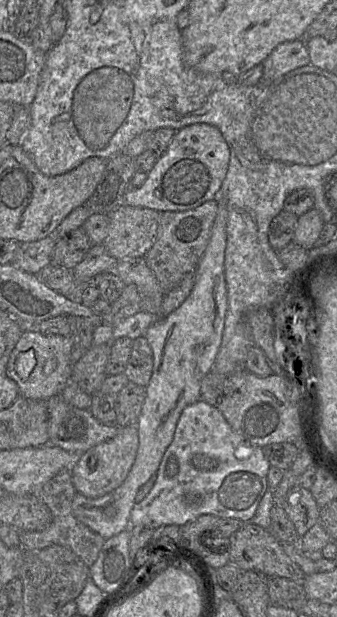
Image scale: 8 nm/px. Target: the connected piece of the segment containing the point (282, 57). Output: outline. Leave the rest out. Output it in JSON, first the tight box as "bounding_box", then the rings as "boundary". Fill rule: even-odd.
{"bounding_box":[257,39,311,87],"boundary":[[[303,39],[286,41],[277,45],[262,62],[263,75],[257,85],[268,87],[280,85],[287,73],[311,65]]]}

